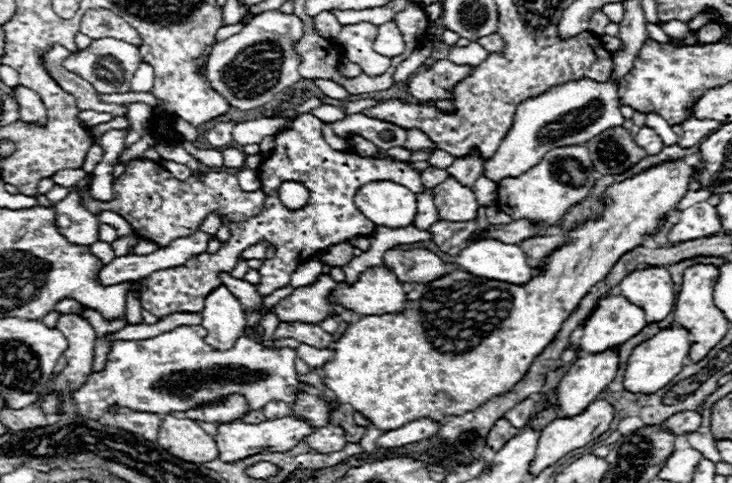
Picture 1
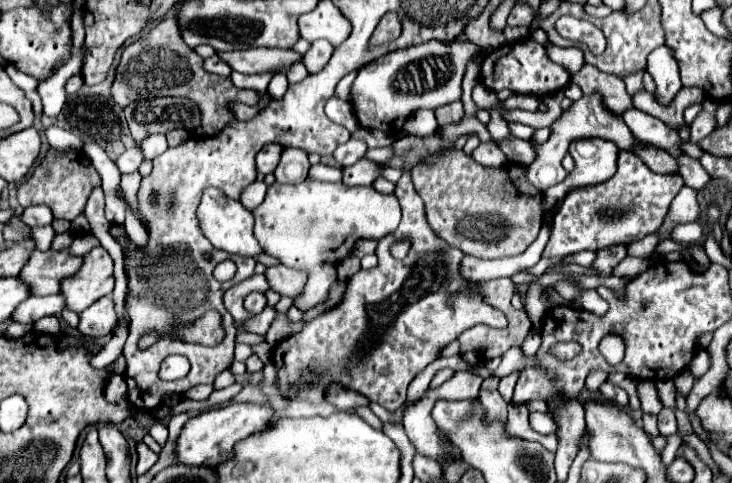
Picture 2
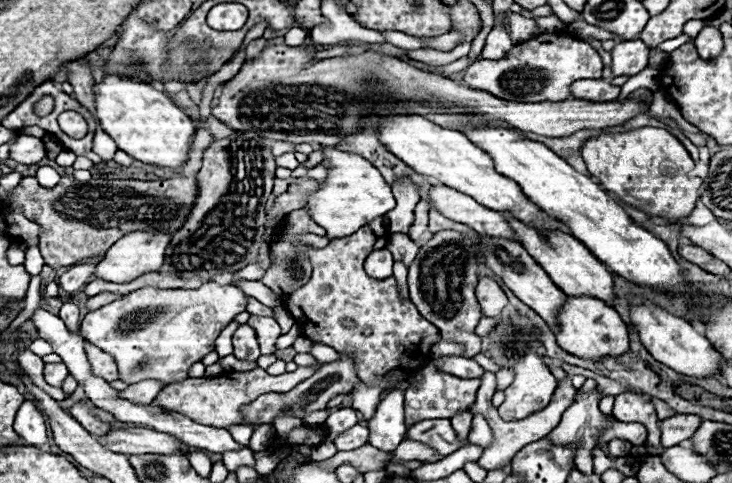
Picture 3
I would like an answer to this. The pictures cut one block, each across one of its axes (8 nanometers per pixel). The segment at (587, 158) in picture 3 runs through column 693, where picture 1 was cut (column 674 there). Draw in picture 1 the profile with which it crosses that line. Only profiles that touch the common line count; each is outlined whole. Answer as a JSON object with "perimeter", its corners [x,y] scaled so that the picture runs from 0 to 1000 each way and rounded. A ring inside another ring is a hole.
{"perimeter":[[[921,331],[888,344],[852,377],[831,385],[822,402],[825,435],[820,451],[801,455],[781,472],[776,501],[749,526],[743,555],[730,563],[716,592],[653,576],[634,559],[620,559],[582,588],[568,588],[555,613],[552,646],[495,654],[495,663],[473,679],[467,700],[456,708],[456,745],[443,754],[443,795],[459,816],[464,836],[481,836],[486,853],[500,861],[522,894],[541,890],[574,865],[604,870],[609,861],[628,861],[650,849],[672,820],[699,807],[699,799],[716,783],[730,741],[760,700],[768,667],[790,638],[806,596],[825,580],[858,518],[877,509],[883,484],[899,484],[904,476],[907,451],[923,435],[937,406],[945,360],[948,344],[940,344],[934,331]],[[669,605],[675,605],[675,617],[664,617]],[[620,708],[634,712],[631,729],[604,729],[604,720],[598,720],[598,712]]]}

